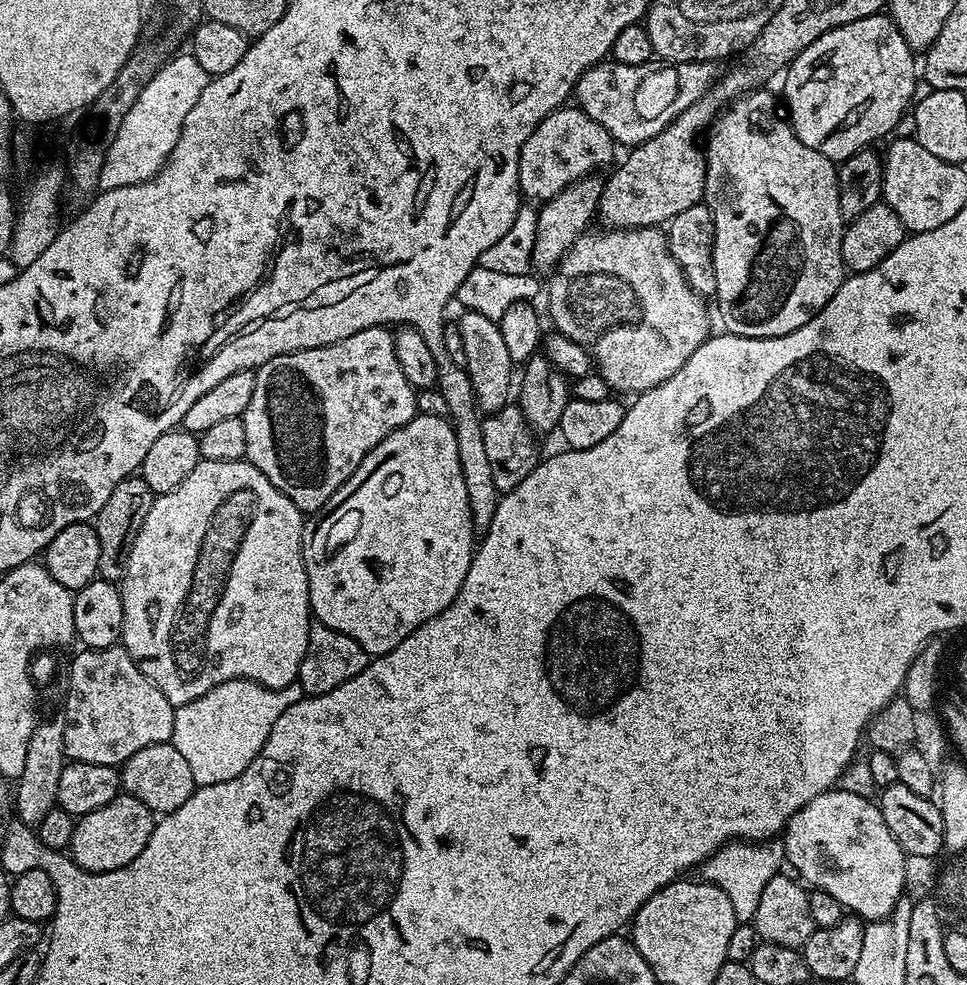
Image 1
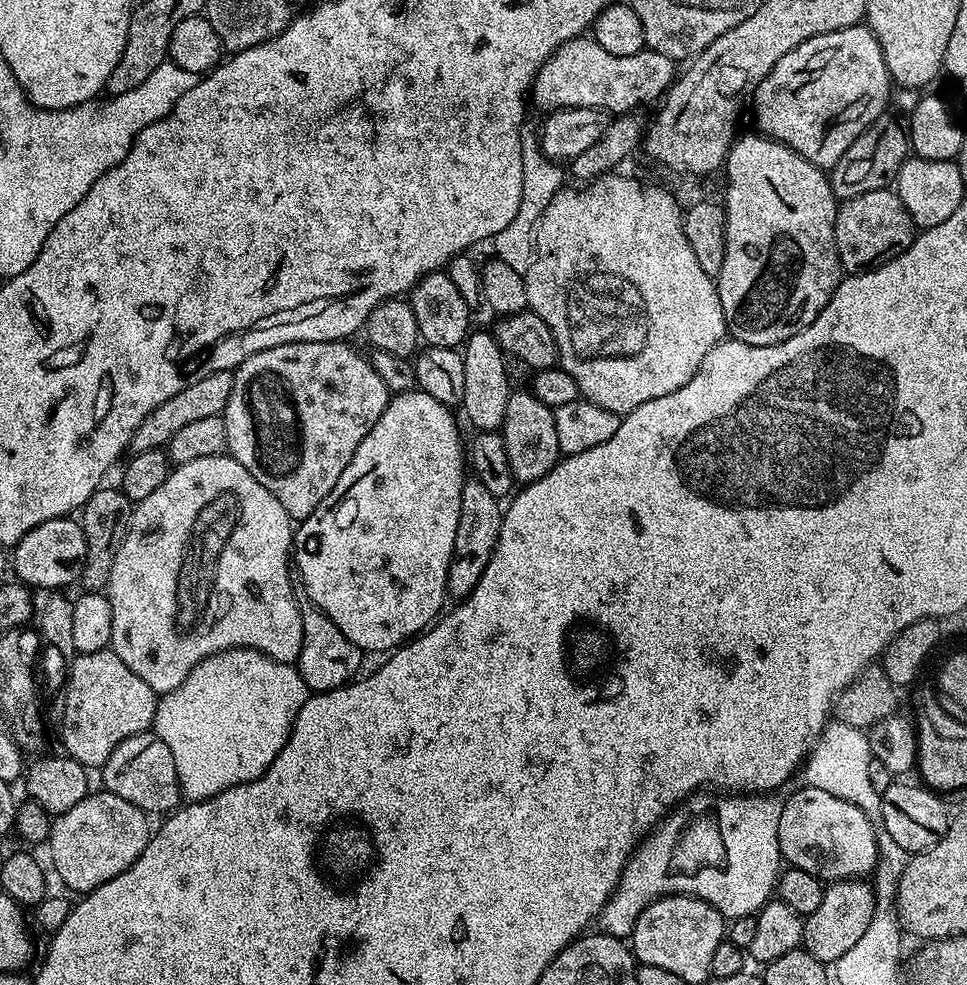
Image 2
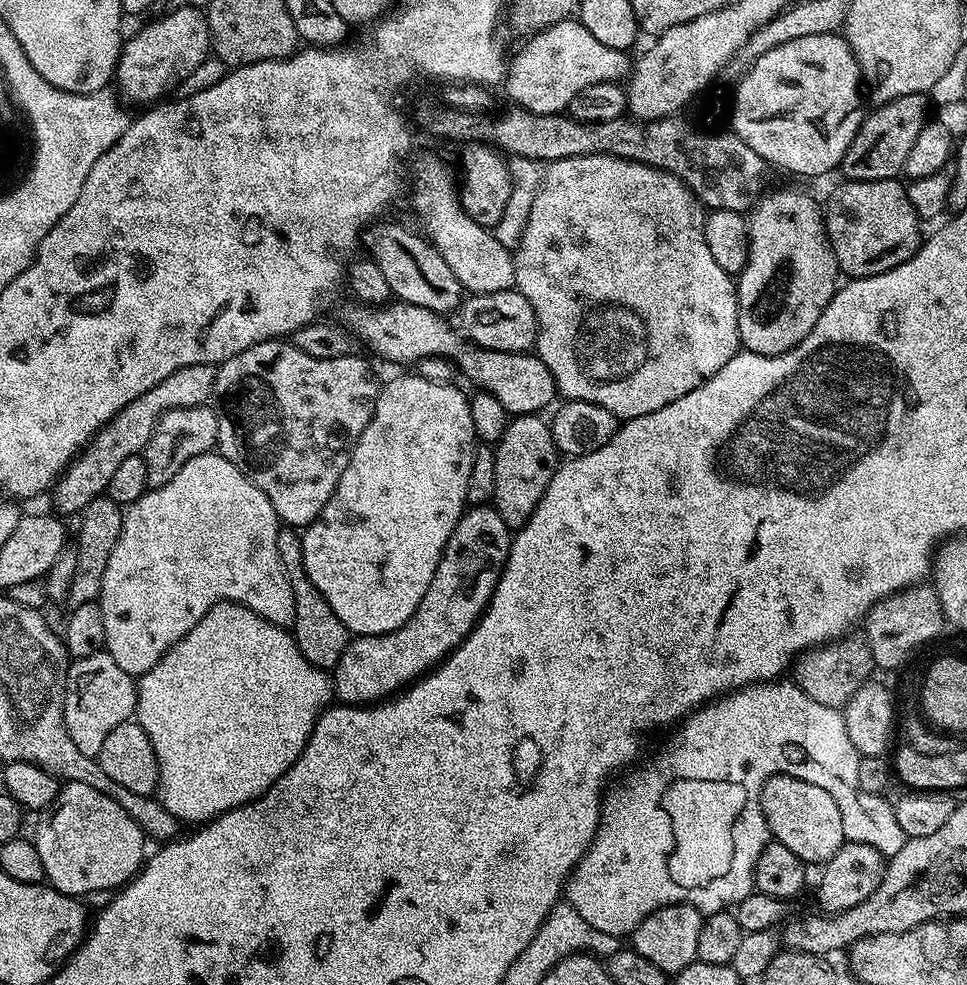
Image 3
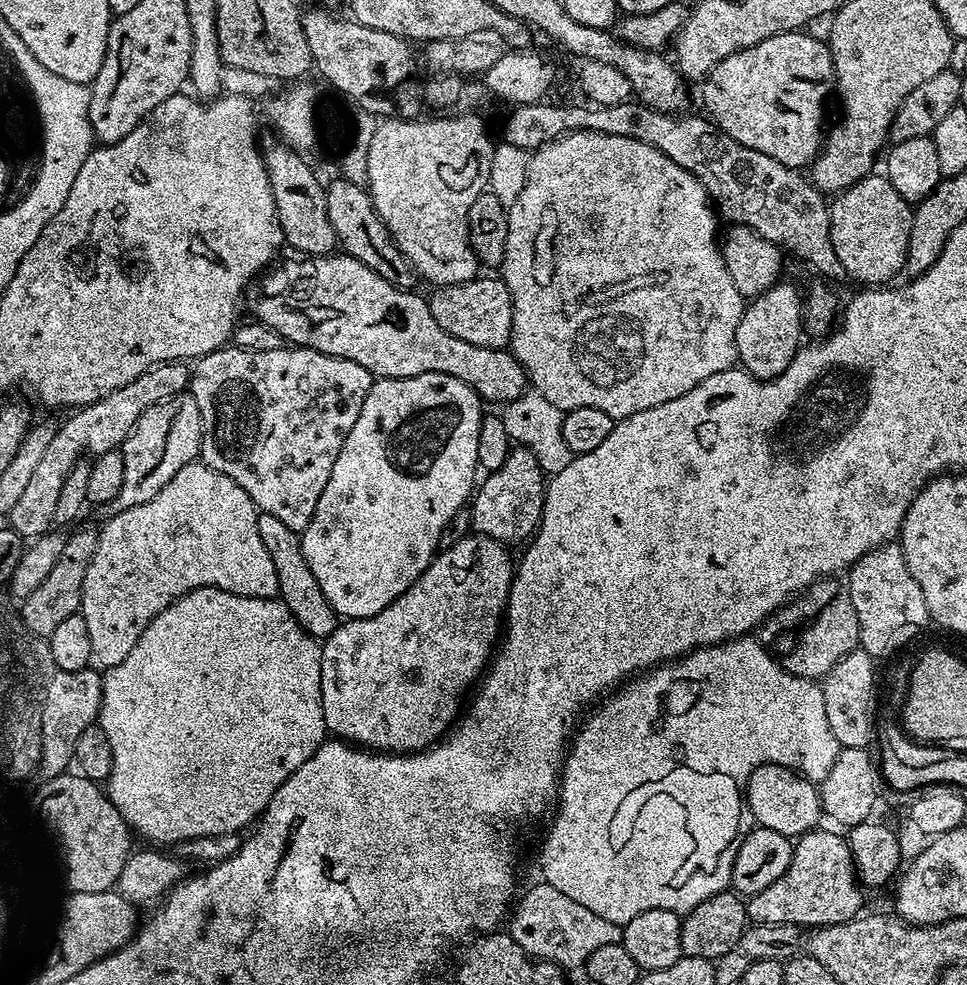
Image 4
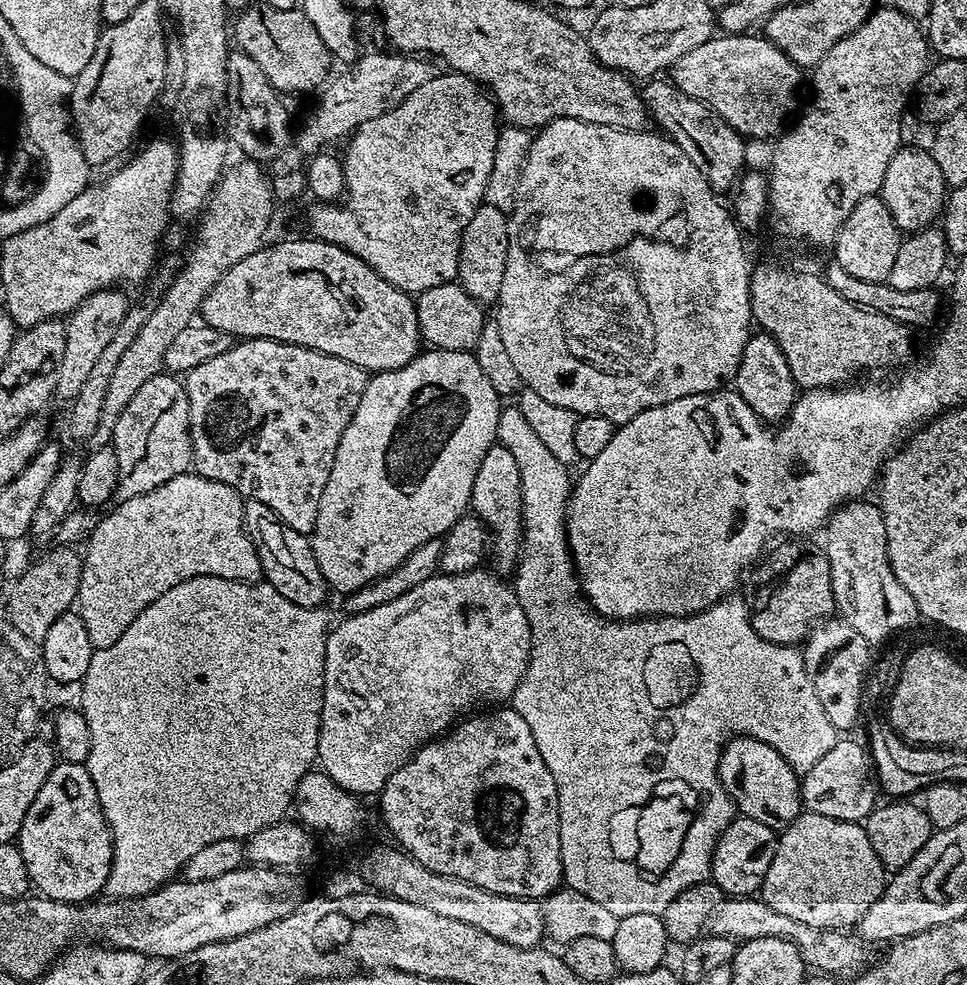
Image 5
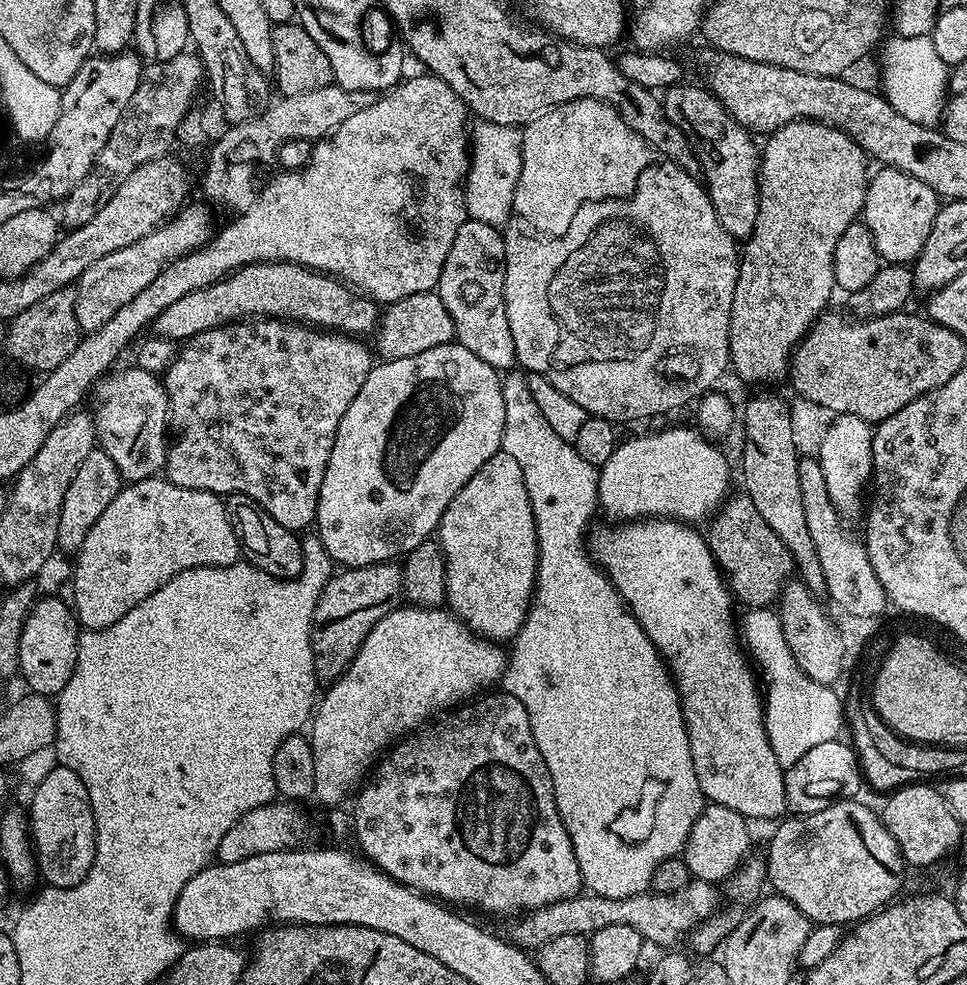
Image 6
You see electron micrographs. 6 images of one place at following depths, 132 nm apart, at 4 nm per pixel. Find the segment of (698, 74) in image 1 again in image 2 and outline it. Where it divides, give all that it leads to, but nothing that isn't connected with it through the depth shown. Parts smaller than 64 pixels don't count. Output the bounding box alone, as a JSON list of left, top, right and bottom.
[530,38,678,114]

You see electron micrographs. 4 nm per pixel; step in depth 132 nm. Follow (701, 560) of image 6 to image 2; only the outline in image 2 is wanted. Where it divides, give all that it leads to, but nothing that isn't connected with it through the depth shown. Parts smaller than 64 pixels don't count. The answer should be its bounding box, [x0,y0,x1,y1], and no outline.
[774,786,878,882]

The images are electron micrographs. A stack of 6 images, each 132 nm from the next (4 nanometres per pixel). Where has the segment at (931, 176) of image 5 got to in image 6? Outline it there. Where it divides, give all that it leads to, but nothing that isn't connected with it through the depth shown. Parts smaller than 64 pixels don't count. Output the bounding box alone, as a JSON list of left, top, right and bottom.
[862,167,942,266]

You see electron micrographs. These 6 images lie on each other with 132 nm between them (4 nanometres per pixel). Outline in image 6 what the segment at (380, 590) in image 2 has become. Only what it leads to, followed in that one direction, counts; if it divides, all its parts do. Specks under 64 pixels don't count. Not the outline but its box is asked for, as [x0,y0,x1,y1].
[314,342,506,568]

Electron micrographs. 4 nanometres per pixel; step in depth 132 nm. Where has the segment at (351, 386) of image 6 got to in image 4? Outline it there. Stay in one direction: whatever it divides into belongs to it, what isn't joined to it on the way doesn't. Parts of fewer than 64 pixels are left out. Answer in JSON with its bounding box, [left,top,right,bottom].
[190,346,374,534]

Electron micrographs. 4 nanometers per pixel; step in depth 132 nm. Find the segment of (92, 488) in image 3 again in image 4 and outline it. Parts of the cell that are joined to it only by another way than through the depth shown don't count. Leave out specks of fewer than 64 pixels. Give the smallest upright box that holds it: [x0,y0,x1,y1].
[10,360,192,538]

